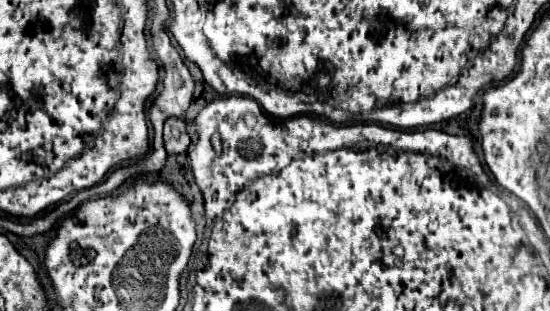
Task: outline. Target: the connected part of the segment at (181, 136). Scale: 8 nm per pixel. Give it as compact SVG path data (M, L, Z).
M170 118L164 124L164 146L168 154L182 154L190 146L190 136L182 118Z

